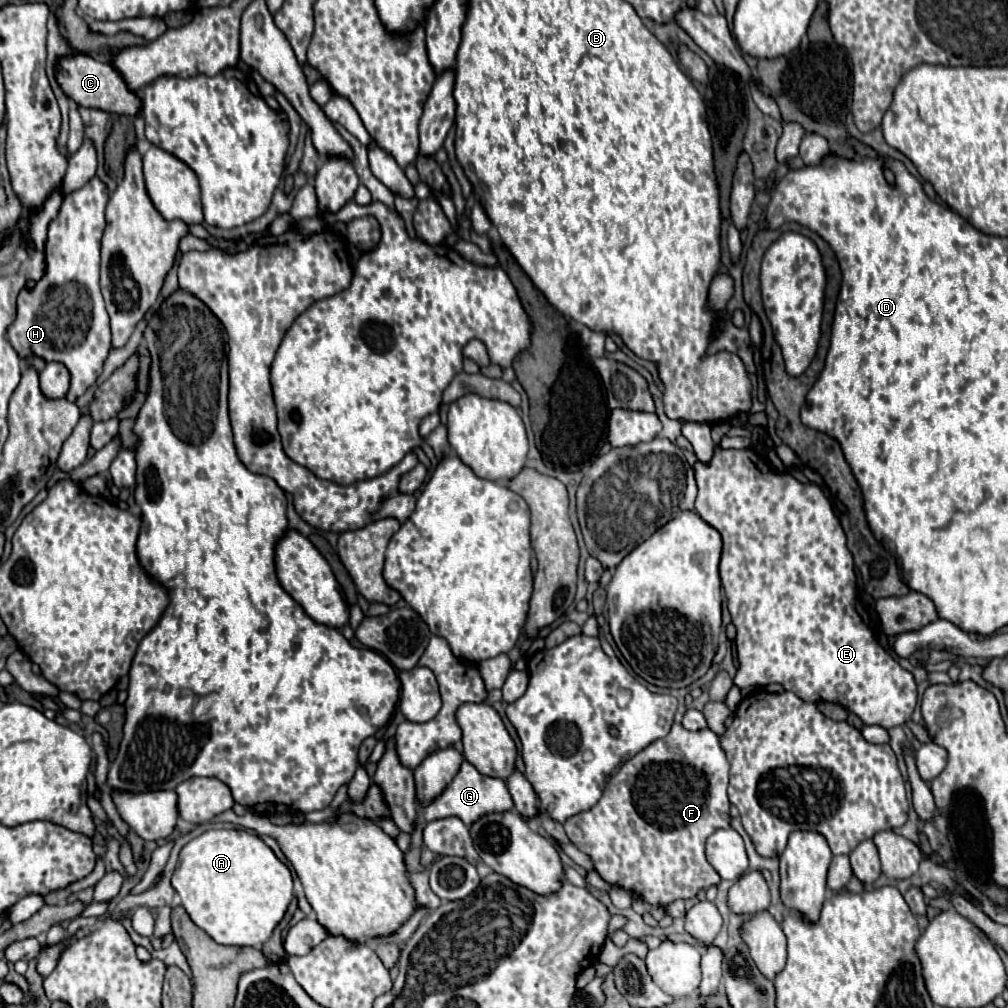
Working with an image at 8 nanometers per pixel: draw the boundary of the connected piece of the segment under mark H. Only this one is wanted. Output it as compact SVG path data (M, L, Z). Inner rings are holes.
M99 177L65 195L57 219L49 225L45 275L33 289L21 289L17 319L9 327L9 341L21 359L33 359L35 355L47 363L59 361L69 369L71 385L65 399L71 403L95 385L111 349L109 315L99 291L99 251L107 199L109 189Z

